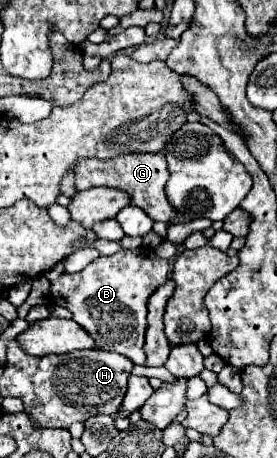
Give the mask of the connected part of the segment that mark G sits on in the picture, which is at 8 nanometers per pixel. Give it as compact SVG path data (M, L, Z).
M126 153L112 159L80 159L76 163L76 191L84 191L90 187L114 187L126 191L130 195L132 205L144 209L148 217L154 221L172 223L176 211L168 207L168 199L164 199L164 183L168 181L168 165L164 161L164 153Z

